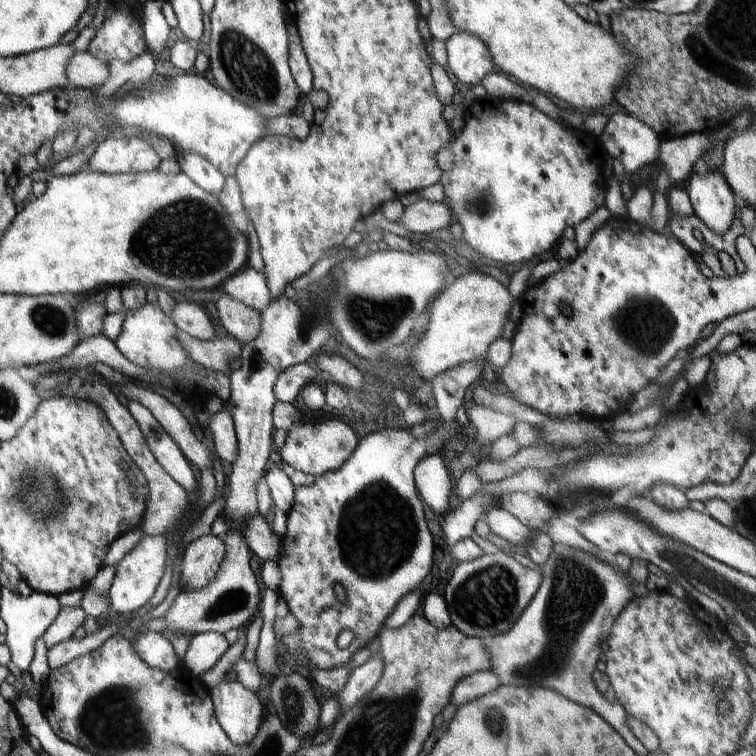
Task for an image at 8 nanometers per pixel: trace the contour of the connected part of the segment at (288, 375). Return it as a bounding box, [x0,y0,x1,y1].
[274,362,321,402]

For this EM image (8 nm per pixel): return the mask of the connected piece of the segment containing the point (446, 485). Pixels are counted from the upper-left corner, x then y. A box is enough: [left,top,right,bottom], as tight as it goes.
[413,455,454,517]

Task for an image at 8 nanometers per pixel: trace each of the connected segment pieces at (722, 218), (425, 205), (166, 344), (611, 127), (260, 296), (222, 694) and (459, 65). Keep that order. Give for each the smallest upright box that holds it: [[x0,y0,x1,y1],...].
[[683,171,738,235],[398,199,454,233],[115,303,203,373],[598,110,662,176],[219,266,271,313],[207,676,262,748],[445,31,495,86]]

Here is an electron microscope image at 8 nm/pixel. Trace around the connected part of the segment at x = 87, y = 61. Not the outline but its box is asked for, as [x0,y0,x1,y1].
[66,51,109,89]

